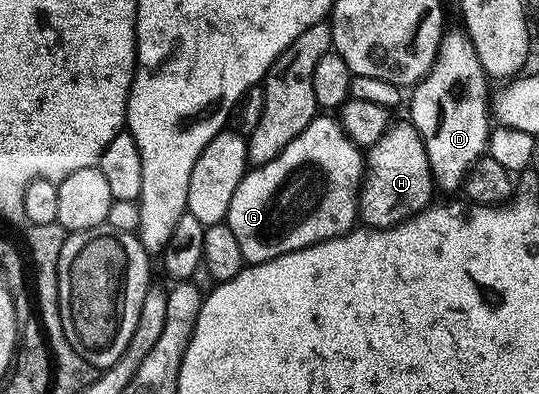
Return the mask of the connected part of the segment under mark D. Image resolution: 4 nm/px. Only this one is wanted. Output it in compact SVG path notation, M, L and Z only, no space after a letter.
M445 29L444 39L440 42L440 55L431 73L411 91L412 94L412 119L411 125L420 134L424 142L426 156L430 160L430 172L435 189L456 190L465 185L466 179L471 174L473 167L485 157L488 148L488 135L490 125L490 79L485 74L482 64L478 60L478 52L474 44L468 39L463 29Z

